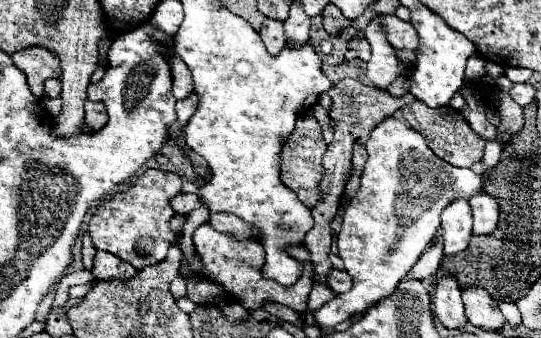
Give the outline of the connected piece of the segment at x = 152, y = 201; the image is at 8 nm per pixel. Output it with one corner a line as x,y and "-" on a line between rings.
146,169
132,187
112,195
92,211
88,231
92,235
94,247
128,261
136,269
160,263
166,257
170,245
176,243
176,233
170,229
170,219
174,217
170,199
180,193
182,177
178,173

